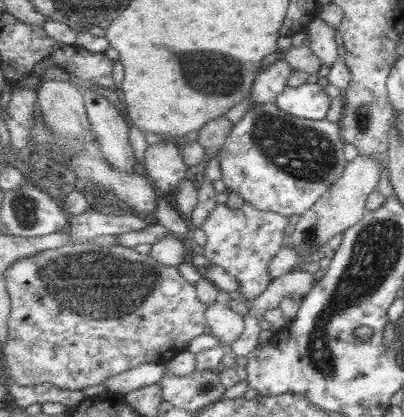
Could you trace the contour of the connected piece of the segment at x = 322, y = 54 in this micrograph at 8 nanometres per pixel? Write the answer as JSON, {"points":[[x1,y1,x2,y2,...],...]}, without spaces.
{"points":[[317,16,308,27,307,33,309,34,309,46,311,51,325,66,333,66,339,56,339,48,337,48,337,40,335,34,339,33,336,28,327,24,320,16]]}

